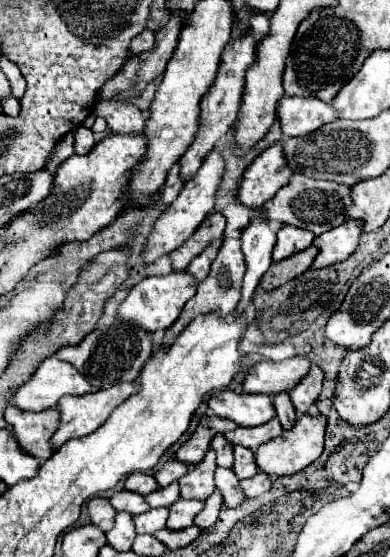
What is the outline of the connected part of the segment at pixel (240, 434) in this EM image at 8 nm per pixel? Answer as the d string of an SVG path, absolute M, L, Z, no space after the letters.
M274 417L268 423L258 425L258 427L238 427L234 431L224 433L224 437L232 445L242 445L242 447L248 447L248 449L254 451L254 449L258 449L258 445L278 437L280 433L282 433L282 425L280 425L278 417Z

